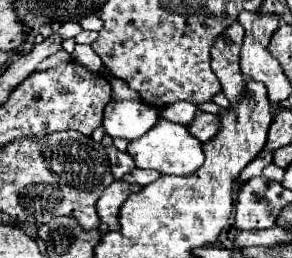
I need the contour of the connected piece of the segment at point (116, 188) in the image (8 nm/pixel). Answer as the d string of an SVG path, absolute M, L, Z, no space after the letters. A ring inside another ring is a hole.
M115 180L111 186L103 190L101 198L97 200L97 214L103 218L109 230L121 230L119 210L131 192L133 192L133 186L129 186L123 180Z

